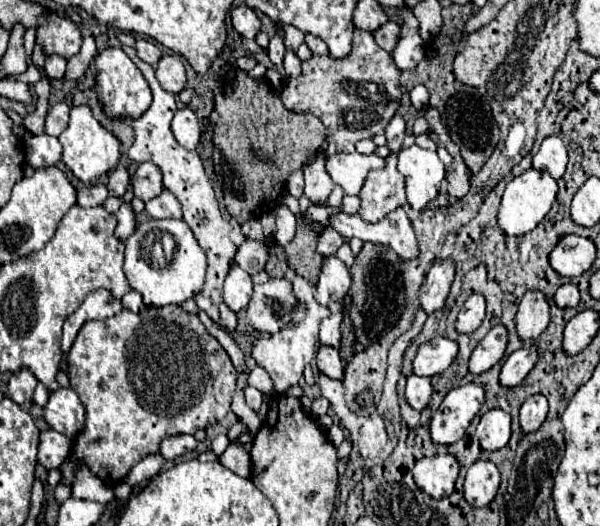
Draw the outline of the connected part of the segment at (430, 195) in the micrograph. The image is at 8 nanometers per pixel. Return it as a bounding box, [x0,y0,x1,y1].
[397,144,445,210]

